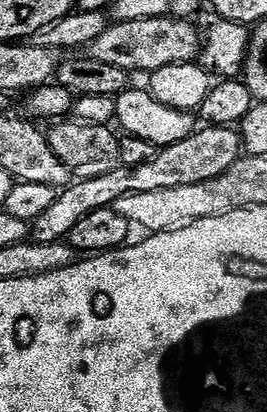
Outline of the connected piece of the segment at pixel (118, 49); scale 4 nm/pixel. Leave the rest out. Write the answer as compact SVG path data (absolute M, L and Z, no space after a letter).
M161 16L160 18L144 18L136 22L123 20L111 23L88 45L88 54L96 58L96 62L104 62L107 66L120 66L128 74L143 72L149 74L164 66L188 64L199 59L202 51L202 38L197 27L194 28L189 19Z

